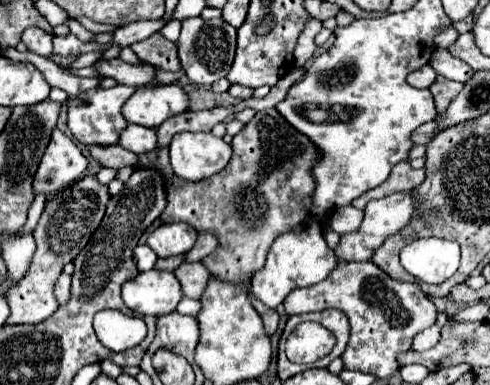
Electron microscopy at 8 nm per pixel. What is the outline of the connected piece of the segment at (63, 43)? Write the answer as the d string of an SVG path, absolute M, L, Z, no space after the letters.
M67 34L67 36L55 36L53 38L53 52L61 54L61 56L71 56L71 54L85 54L91 50L105 51L111 47L110 43L97 44L81 42L75 34Z

